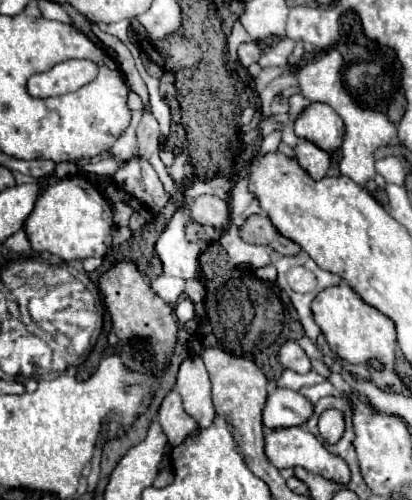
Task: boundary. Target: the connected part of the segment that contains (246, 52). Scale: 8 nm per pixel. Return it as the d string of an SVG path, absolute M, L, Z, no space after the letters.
M250 42L250 44L242 44L240 48L238 48L238 58L240 58L240 62L244 64L244 66L252 66L252 64L256 64L258 60L260 60L260 48L254 44L254 42Z

